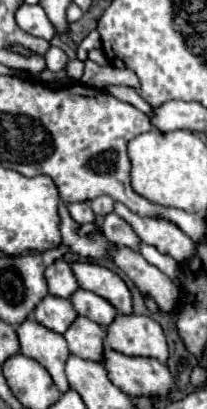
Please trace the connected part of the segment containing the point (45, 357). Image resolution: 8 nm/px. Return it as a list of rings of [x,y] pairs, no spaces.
[[[26,319],[20,327],[18,327],[18,339],[20,339],[20,347],[24,351],[26,357],[36,359],[54,379],[56,387],[66,393],[66,389],[70,389],[68,381],[66,381],[66,357],[70,355],[66,339],[60,333],[54,333],[50,329],[46,329],[44,325]]]

